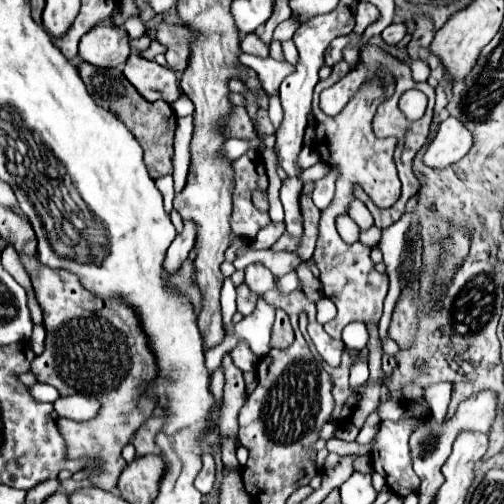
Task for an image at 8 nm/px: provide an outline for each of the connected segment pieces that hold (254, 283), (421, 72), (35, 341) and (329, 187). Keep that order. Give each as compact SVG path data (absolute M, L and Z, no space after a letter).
M251 264L245 268L245 282L253 292L261 296L265 290L271 290L275 286L275 276L263 264Z
M411 60L411 74L415 82L425 82L429 78L429 66L423 60Z
M35 326L33 328L33 336L31 336L31 348L35 354L43 352L43 344L45 344L45 328L43 326Z
M331 167L329 173L323 180L317 180L315 182L315 190L313 190L313 202L319 210L325 210L333 196L335 196L335 182L338 178L338 170L335 167Z

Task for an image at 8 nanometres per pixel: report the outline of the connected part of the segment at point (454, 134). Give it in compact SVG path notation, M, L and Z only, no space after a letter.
M453 116L441 122L433 144L427 146L423 162L431 168L445 168L459 162L473 146L473 134Z

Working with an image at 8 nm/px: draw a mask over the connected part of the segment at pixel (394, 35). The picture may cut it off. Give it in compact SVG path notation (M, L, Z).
M391 24L391 26L387 26L385 30L383 30L383 40L385 40L385 44L391 44L391 46L395 46L397 42L401 42L403 40L403 36L407 34L407 28L405 28L405 24Z

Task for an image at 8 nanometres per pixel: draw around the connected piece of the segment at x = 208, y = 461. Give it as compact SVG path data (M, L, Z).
M203 454L201 462L203 462L203 468L199 470L199 474L195 478L195 486L201 494L209 494L209 490L213 488L213 482L215 482L215 462L213 462L211 454Z

